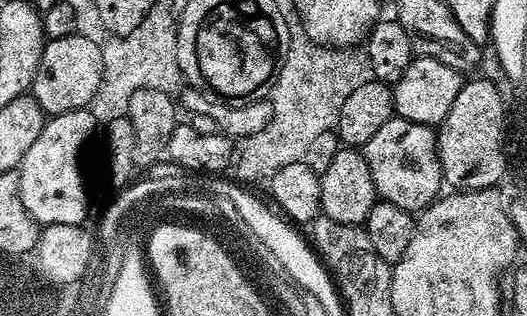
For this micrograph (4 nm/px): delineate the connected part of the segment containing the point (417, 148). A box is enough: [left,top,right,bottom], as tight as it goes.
[362,115,441,211]

